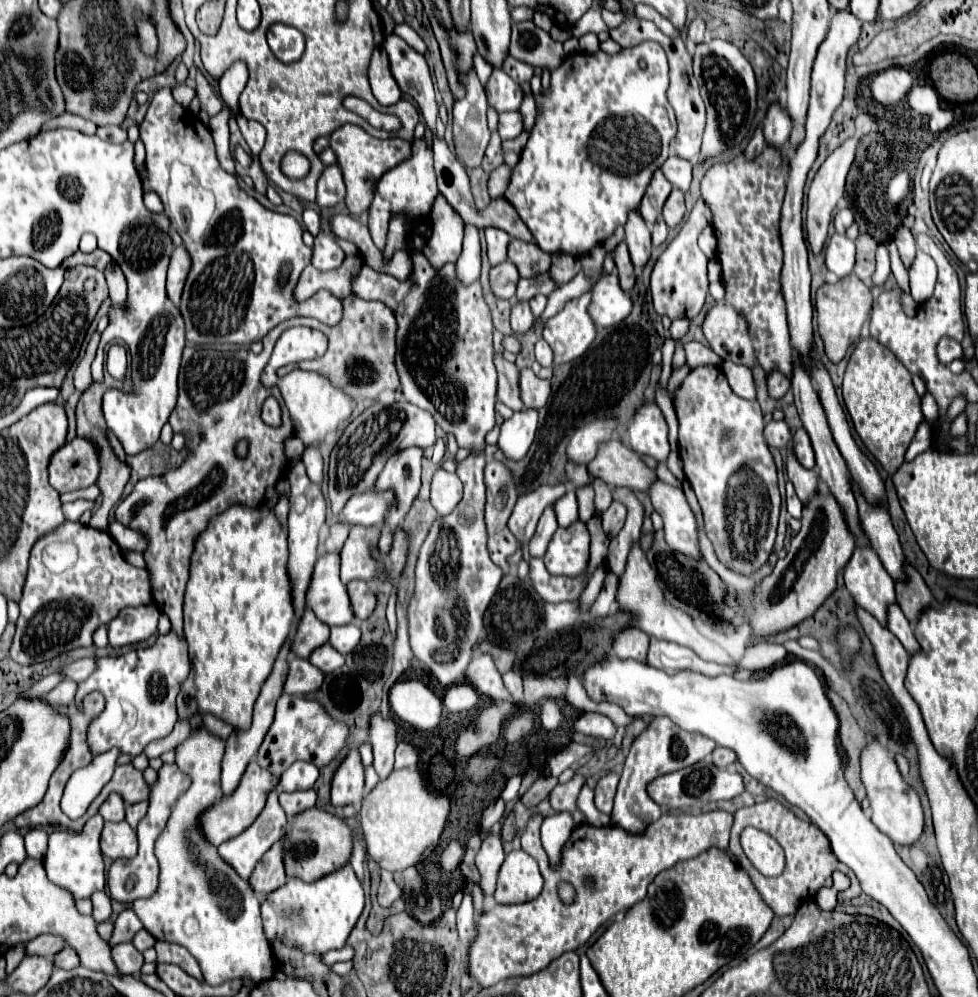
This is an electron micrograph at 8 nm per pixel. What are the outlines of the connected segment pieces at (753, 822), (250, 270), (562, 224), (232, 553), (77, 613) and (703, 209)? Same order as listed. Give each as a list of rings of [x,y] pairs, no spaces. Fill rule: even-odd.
[[[765,800],[761,804],[755,804],[751,808],[741,808],[735,812],[735,824],[733,824],[733,832],[731,832],[731,844],[729,844],[731,854],[737,858],[739,866],[749,874],[751,882],[755,884],[755,888],[759,890],[761,898],[769,904],[769,908],[775,912],[775,916],[793,916],[797,912],[797,908],[801,906],[801,902],[811,902],[817,896],[817,890],[823,886],[833,886],[831,874],[835,870],[845,872],[851,878],[851,886],[845,892],[839,892],[839,902],[847,902],[853,900],[861,894],[861,886],[857,876],[849,870],[849,866],[843,866],[843,862],[839,862],[835,858],[835,854],[831,854],[831,846],[829,846],[829,838],[811,822],[805,822],[801,818],[797,818],[789,808],[785,808],[781,802],[777,800]],[[747,826],[755,826],[763,832],[769,832],[769,836],[773,836],[779,846],[785,850],[785,870],[783,874],[775,876],[775,878],[767,878],[763,876],[751,862],[749,858],[743,854],[741,844],[739,844],[739,832]]]
[[[161,88],[151,98],[145,120],[139,126],[139,138],[147,150],[147,178],[143,180],[143,190],[159,194],[171,226],[179,232],[179,236],[183,238],[183,246],[191,256],[191,268],[181,296],[181,316],[185,320],[189,342],[253,344],[261,340],[271,328],[295,316],[317,318],[327,326],[335,326],[341,320],[341,300],[335,298],[329,290],[319,290],[315,296],[303,302],[295,300],[293,290],[303,268],[311,264],[313,253],[313,249],[303,243],[303,226],[293,216],[271,212],[239,188],[237,178],[227,174],[219,166],[219,160],[215,156],[215,144],[207,126],[189,108],[183,108],[175,102],[171,88]],[[283,262],[293,264],[293,278],[281,290],[277,286],[277,276]]]
[[[643,42],[631,50],[621,48],[617,54],[605,54],[603,50],[595,52],[595,54],[587,54],[587,52],[575,52],[565,56],[565,60],[551,70],[551,84],[547,92],[541,92],[535,96],[537,102],[537,122],[531,130],[531,136],[521,152],[521,160],[517,162],[517,166],[511,172],[511,182],[505,190],[505,198],[515,206],[515,210],[519,212],[521,220],[529,226],[535,242],[539,244],[539,248],[543,252],[565,252],[571,256],[583,256],[587,254],[593,246],[597,246],[599,242],[607,240],[613,230],[617,226],[623,226],[627,222],[629,210],[637,210],[645,188],[653,176],[653,172],[657,168],[661,168],[661,164],[667,160],[669,156],[669,142],[675,136],[675,116],[671,122],[671,110],[669,110],[669,102],[667,102],[667,86],[669,86],[669,66],[667,66],[667,56],[663,52],[663,48],[657,42]]]
[[[231,504],[225,512],[211,518],[207,530],[197,536],[191,554],[189,582],[183,598],[185,638],[189,644],[191,672],[183,682],[177,696],[177,712],[181,718],[191,718],[193,712],[211,712],[217,718],[229,722],[235,728],[249,728],[253,716],[253,704],[273,662],[291,634],[295,618],[291,580],[287,574],[287,532],[277,520],[273,508]]]
[[[65,522],[55,532],[39,538],[31,550],[29,574],[23,588],[23,598],[19,602],[21,614],[17,620],[17,632],[9,656],[17,664],[37,664],[53,660],[55,656],[81,648],[93,646],[93,632],[99,626],[107,626],[119,610],[127,606],[143,606],[151,602],[151,584],[145,568],[131,566],[117,542],[109,532],[83,526],[81,522]]]
[[[699,196],[691,210],[689,220],[681,226],[679,234],[669,242],[665,252],[655,262],[655,268],[651,274],[651,296],[653,296],[655,312],[659,316],[665,314],[671,320],[675,320],[675,318],[693,318],[695,314],[701,312],[709,282],[707,282],[707,256],[697,246],[697,236],[709,224],[711,224],[711,210]]]

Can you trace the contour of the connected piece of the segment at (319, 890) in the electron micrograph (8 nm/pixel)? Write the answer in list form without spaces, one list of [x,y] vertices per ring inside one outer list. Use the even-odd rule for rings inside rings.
[[[351,864],[311,884],[297,878],[289,878],[283,888],[275,890],[265,900],[261,900],[265,936],[271,944],[279,940],[287,942],[289,946],[299,946],[305,952],[325,954],[329,950],[345,946],[349,932],[353,930],[357,918],[363,912],[363,904],[363,886],[357,880]]]

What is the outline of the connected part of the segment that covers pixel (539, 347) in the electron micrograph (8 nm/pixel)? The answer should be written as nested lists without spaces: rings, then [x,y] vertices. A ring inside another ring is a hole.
[[[539,340],[539,342],[535,344],[535,356],[537,356],[537,362],[539,362],[541,366],[547,366],[547,368],[553,366],[553,352],[551,352],[551,348],[547,346],[547,342]]]

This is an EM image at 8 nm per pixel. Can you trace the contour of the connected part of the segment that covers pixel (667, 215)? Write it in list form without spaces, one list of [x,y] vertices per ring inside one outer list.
[[[673,188],[665,206],[663,206],[663,218],[669,228],[675,228],[685,216],[685,202],[683,202],[683,192]]]

